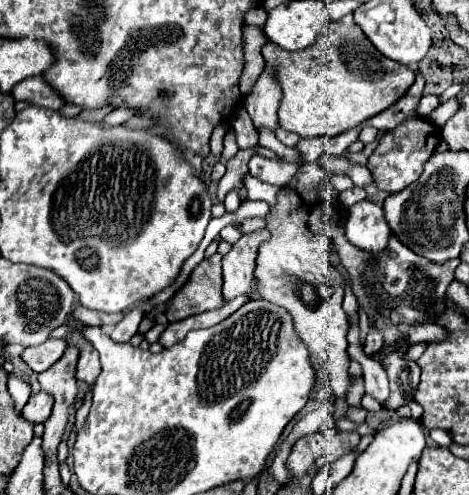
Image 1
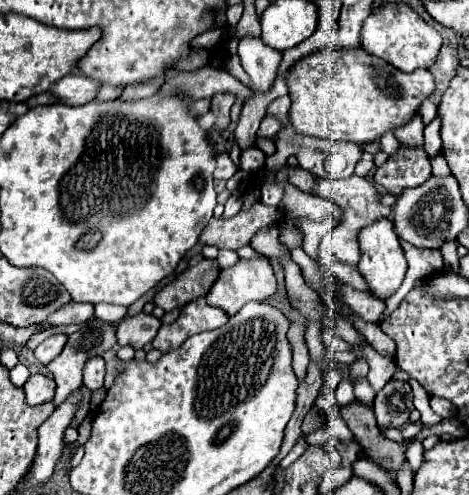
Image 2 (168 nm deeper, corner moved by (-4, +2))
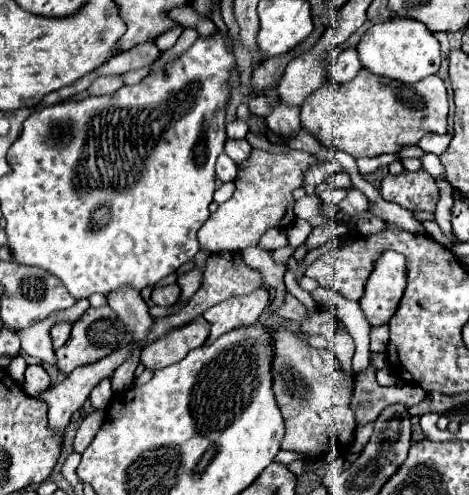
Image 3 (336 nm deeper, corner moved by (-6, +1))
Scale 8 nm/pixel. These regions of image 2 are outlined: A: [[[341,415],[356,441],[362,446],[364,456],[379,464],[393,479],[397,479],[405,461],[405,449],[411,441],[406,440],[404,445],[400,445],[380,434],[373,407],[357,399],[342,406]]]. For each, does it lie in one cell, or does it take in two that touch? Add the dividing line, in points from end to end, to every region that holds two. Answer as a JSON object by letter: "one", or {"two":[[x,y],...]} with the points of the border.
{"A":"one"}

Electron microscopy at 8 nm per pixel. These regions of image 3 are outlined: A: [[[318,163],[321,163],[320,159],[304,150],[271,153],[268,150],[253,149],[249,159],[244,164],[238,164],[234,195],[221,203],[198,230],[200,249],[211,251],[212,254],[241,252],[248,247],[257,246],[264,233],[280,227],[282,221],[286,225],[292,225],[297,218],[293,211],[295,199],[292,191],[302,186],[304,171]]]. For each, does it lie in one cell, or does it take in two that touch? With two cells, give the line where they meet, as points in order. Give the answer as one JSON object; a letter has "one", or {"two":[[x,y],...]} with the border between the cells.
{"A":"one"}

